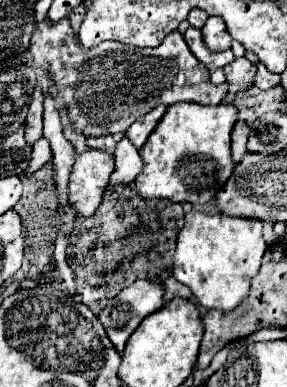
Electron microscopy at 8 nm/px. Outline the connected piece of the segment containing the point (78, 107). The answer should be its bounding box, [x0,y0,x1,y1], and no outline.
[30,19,228,137]

